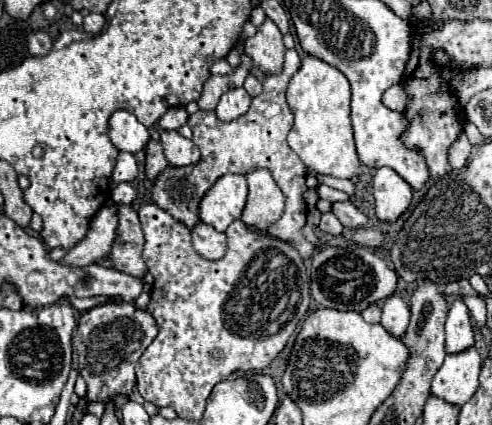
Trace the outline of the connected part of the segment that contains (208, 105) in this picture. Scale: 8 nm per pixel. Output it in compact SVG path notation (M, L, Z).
M241 54L241 64L233 70L233 74L227 74L227 76L209 76L209 80L203 86L201 98L197 100L197 106L201 110L215 110L221 94L227 92L229 88L243 86L245 78L251 74L251 70L253 70L253 60L249 56L245 56L245 54Z

